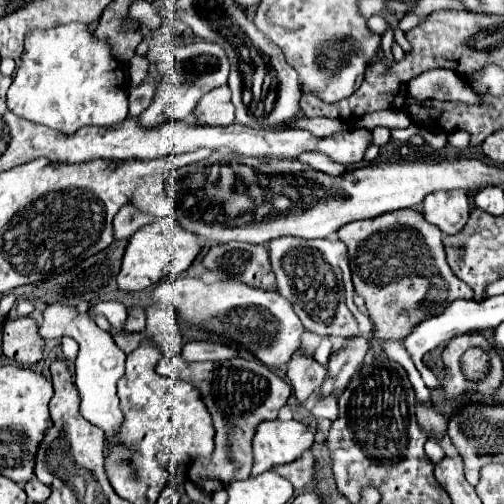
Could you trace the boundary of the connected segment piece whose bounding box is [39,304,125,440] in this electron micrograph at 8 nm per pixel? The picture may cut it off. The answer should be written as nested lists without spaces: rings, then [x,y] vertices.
[[[51,304],[43,312],[43,326],[39,328],[39,334],[43,338],[63,338],[71,336],[79,342],[79,356],[75,362],[75,384],[79,388],[81,396],[81,414],[91,424],[105,430],[105,438],[111,440],[117,432],[119,424],[123,422],[123,414],[119,408],[119,398],[115,392],[115,384],[121,378],[125,370],[125,352],[115,344],[113,336],[101,328],[97,328],[95,322],[87,318],[87,314],[77,314],[71,306]]]

